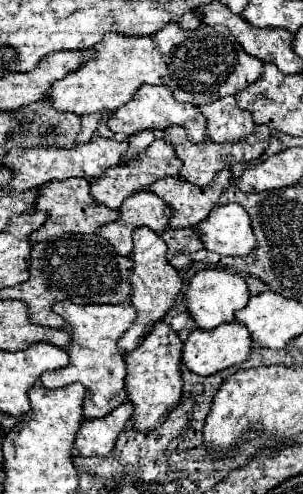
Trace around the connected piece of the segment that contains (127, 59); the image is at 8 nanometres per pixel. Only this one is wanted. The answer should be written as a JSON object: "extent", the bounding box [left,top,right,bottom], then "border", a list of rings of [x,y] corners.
{"extent":[49,23,263,115],"border":[[[169,23],[161,31],[149,37],[127,37],[127,35],[117,35],[117,33],[107,33],[101,43],[95,45],[95,53],[89,61],[85,61],[79,69],[69,73],[67,77],[55,81],[55,87],[51,87],[49,101],[57,111],[63,113],[75,113],[75,115],[87,115],[95,111],[105,111],[105,109],[119,109],[125,105],[135,91],[141,85],[167,85],[171,87],[171,93],[175,99],[191,105],[205,105],[209,101],[235,95],[237,91],[249,87],[261,77],[263,71],[263,61],[247,55],[243,47],[233,39],[233,35],[227,31],[227,27],[199,27],[195,33],[183,31],[177,23]]]}

